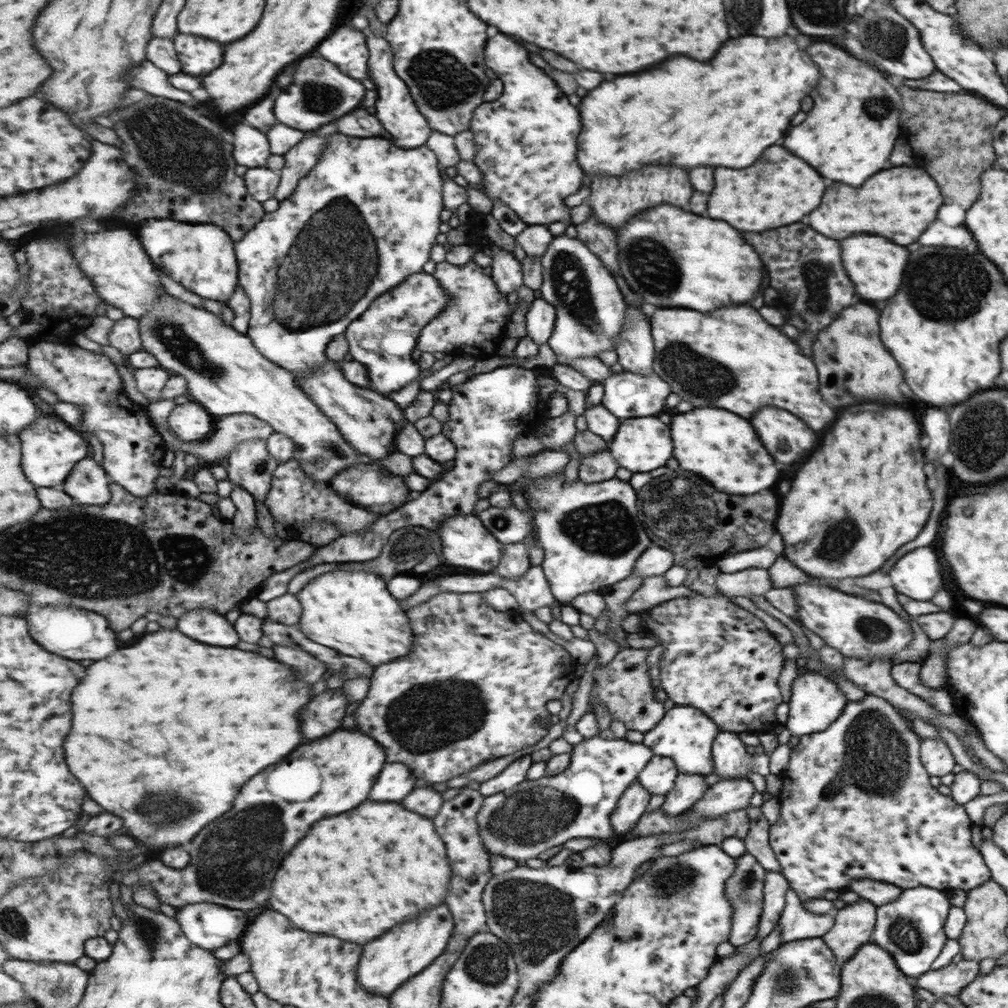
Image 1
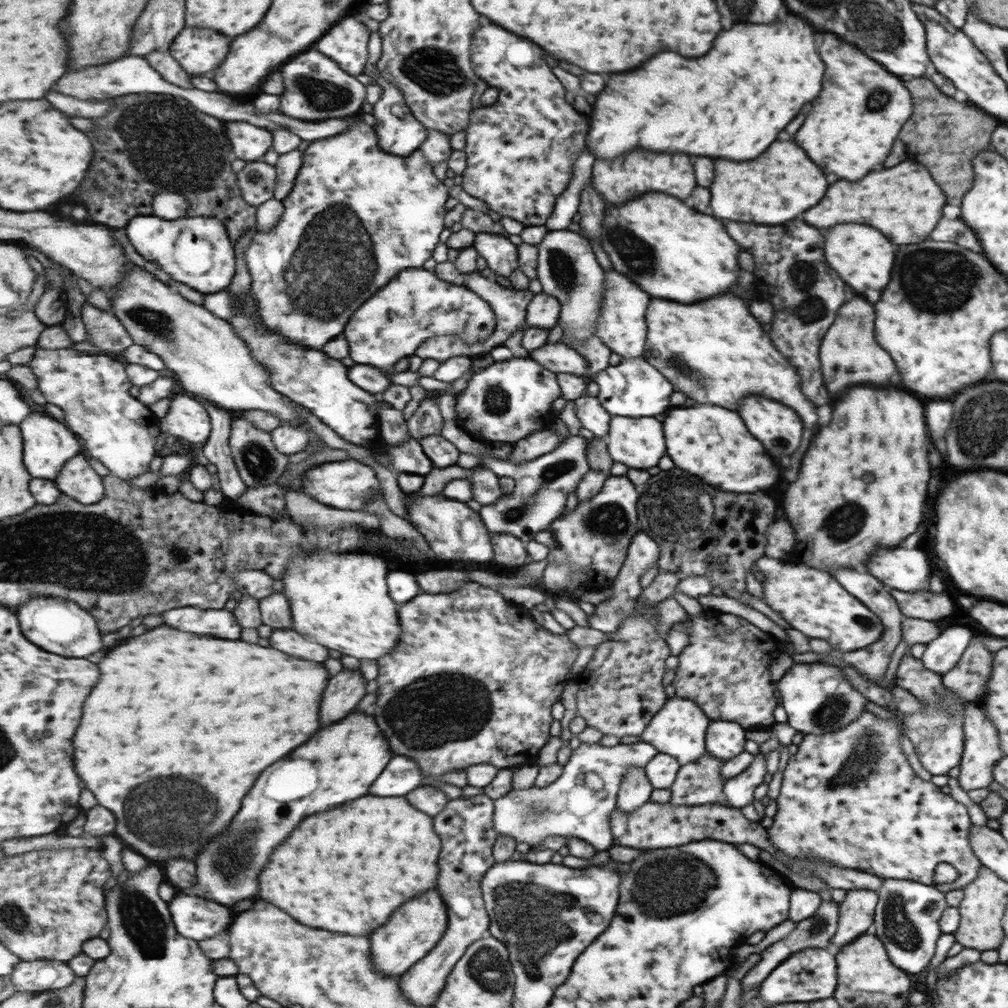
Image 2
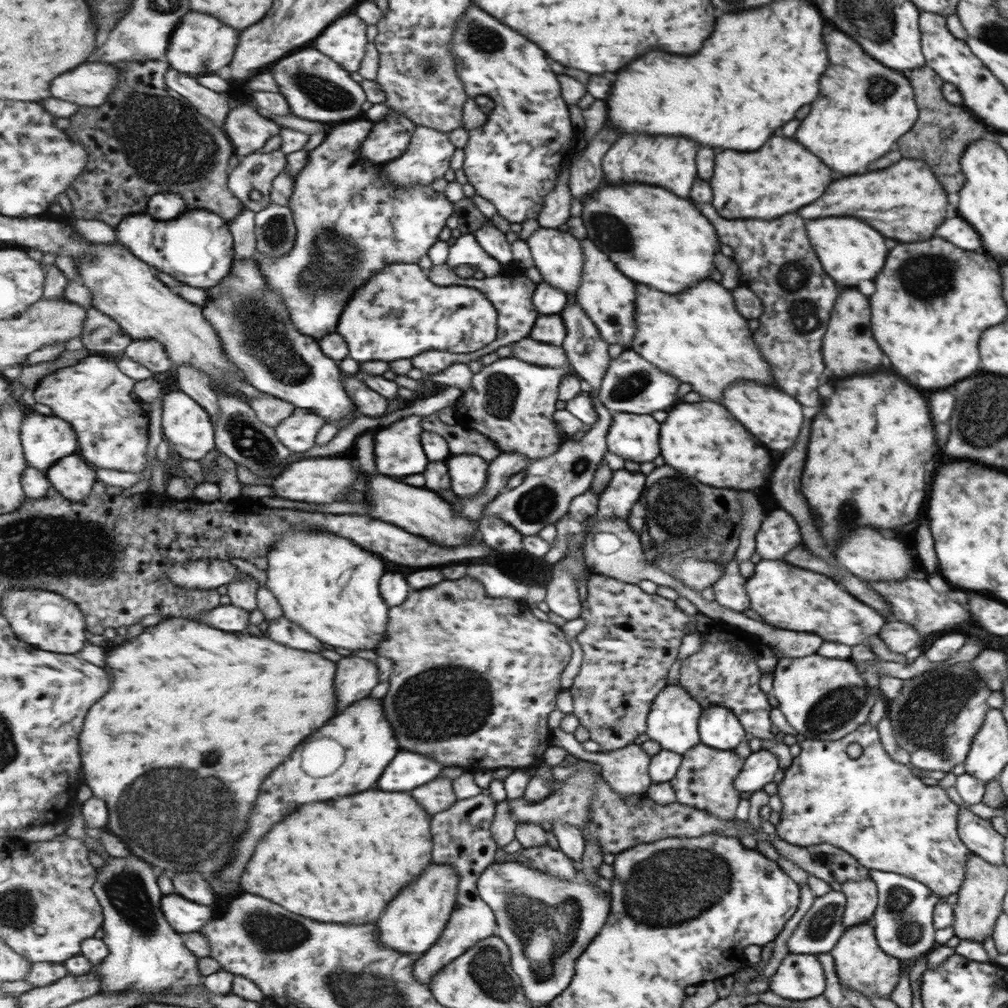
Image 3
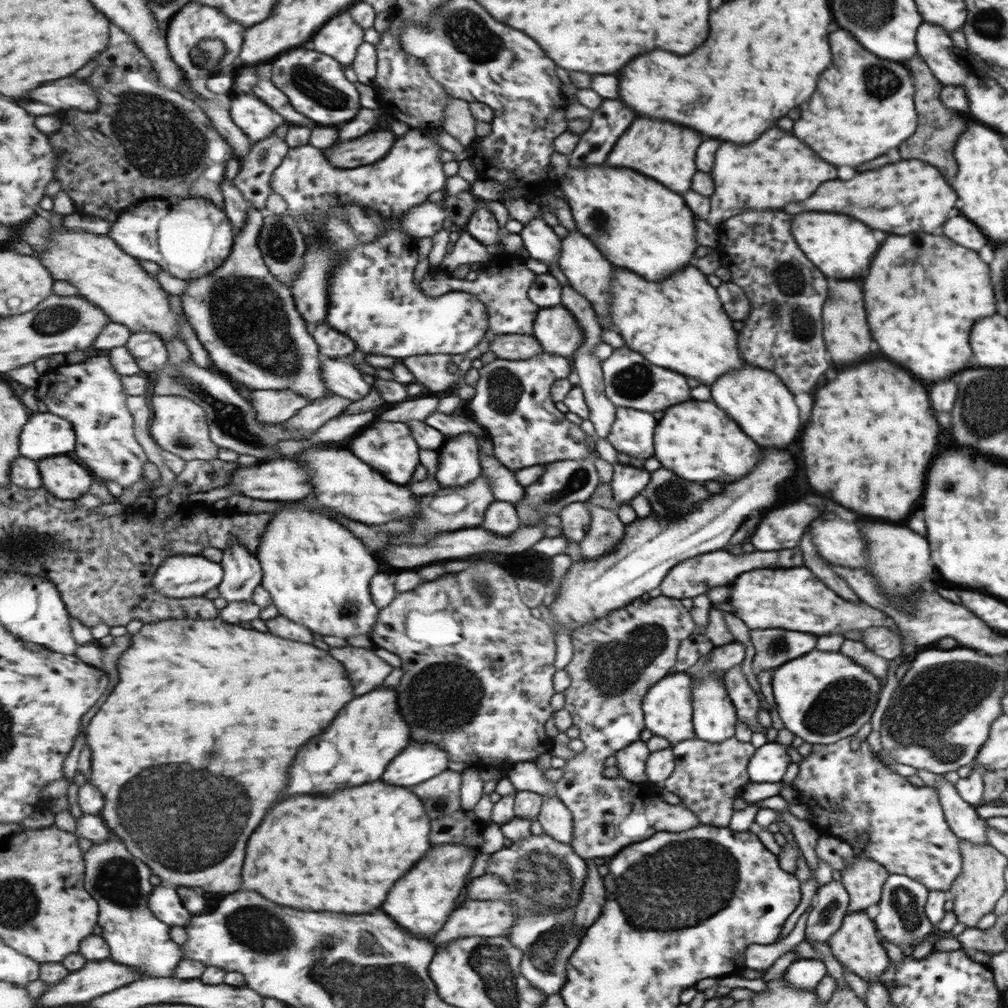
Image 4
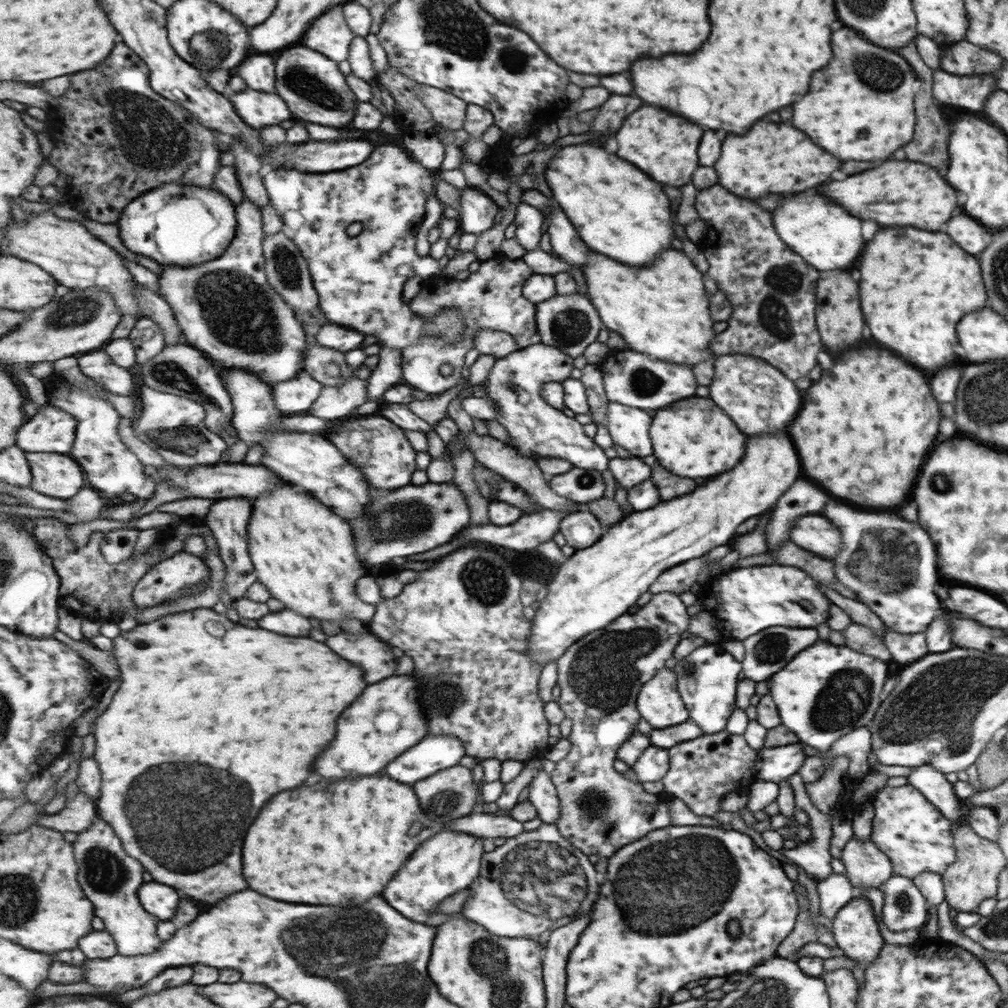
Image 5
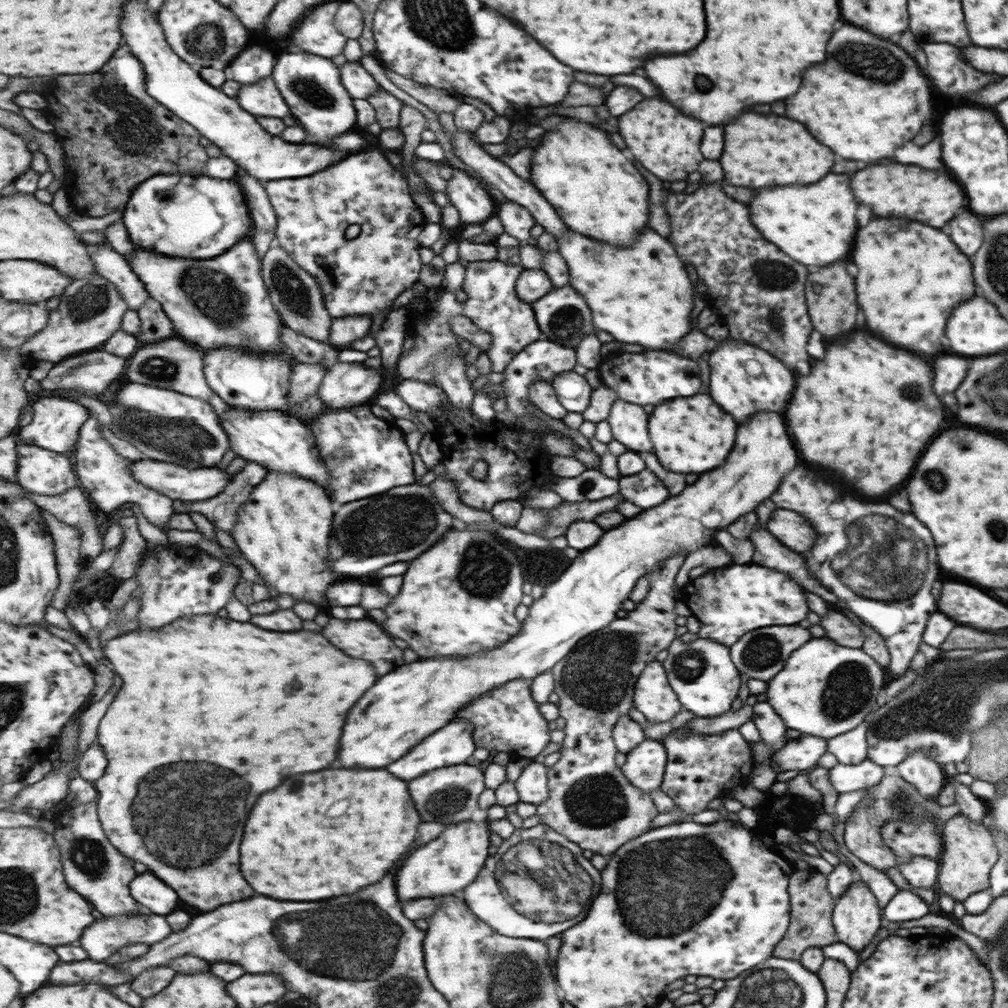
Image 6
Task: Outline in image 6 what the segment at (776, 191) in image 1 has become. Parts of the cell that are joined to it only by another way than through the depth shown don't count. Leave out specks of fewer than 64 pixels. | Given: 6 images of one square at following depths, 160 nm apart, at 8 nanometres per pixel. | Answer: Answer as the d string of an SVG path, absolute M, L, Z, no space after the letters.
M751 112L741 114L737 122L729 122L729 126L725 126L723 144L725 148L719 158L719 164L723 168L727 182L733 186L765 188L765 186L779 186L779 184L811 184L823 178L833 164L833 154L827 146L815 142L799 122L775 114L765 114L765 116L751 114Z

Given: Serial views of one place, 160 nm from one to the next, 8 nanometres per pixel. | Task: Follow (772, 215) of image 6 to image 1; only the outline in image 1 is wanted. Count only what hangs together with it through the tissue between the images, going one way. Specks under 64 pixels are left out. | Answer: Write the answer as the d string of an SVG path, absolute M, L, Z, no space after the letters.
M853 234L853 238L843 238L841 246L845 246L845 266L849 266L849 278L857 282L857 294L865 300L887 300L891 298L901 282L901 272L907 262L907 250L903 246L895 246L879 236Z

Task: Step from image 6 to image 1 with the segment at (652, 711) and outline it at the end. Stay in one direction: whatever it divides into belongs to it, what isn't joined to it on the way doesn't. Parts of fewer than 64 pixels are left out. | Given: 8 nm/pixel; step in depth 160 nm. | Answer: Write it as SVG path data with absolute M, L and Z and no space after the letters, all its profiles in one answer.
M674 704L665 713L665 722L661 722L661 726L657 726L657 730L648 730L642 733L642 743L652 750L653 755L672 759L679 772L705 776L713 773L714 766L710 748L717 731L719 728L716 723L699 709Z

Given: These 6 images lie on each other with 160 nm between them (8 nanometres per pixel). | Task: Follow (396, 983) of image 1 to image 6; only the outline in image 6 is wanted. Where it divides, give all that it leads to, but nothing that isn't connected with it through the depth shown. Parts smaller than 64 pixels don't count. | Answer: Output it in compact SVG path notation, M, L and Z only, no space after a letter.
M467 820L447 825L447 830L439 838L415 850L401 866L397 876L397 890L401 894L401 902L455 895L460 890L467 889L484 870L491 857L489 850L491 850L491 832L487 822Z

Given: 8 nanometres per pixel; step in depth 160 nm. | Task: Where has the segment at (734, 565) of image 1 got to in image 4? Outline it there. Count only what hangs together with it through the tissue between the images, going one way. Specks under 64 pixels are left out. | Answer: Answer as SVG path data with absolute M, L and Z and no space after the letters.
M765 567L759 569L753 569L751 572L744 572L738 574L735 577L735 580L732 580L728 583L728 591L727 597L729 597L728 603L733 607L732 614L737 616L737 618L741 619L741 622L747 626L748 630L755 630L756 628L785 628L785 630L797 630L797 632L811 632L811 634L817 634L817 636L821 636L821 634L843 634L843 632L847 632L847 630L863 630L869 629L871 627L877 626L886 626L890 628L895 634L899 635L899 639L901 639L901 647L903 648L903 638L901 638L901 634L899 630L896 628L896 624L893 622L892 618L889 618L887 614L885 614L881 610L877 610L876 607L871 607L865 603L855 603L851 604L851 602L845 602L845 599L841 599L840 595L833 594L831 587L823 586L821 584L820 579L815 578L816 575L812 573L808 569L808 567L793 567L793 568L781 568L781 567Z

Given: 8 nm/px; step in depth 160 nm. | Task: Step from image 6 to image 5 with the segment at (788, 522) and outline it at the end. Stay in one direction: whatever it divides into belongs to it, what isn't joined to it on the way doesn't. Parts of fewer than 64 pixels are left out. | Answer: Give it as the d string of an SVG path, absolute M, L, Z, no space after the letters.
M807 515L798 518L795 524L793 530L789 529L789 541L803 550L831 560L843 549L843 537L838 527L827 518Z

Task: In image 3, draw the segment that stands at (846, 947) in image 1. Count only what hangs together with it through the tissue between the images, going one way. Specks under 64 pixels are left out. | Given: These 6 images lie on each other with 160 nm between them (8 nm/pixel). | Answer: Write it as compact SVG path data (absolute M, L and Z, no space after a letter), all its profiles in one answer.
M871 878L842 882L840 891L846 898L841 917L844 929L871 920L871 914L875 914L875 904L879 902L879 891Z

